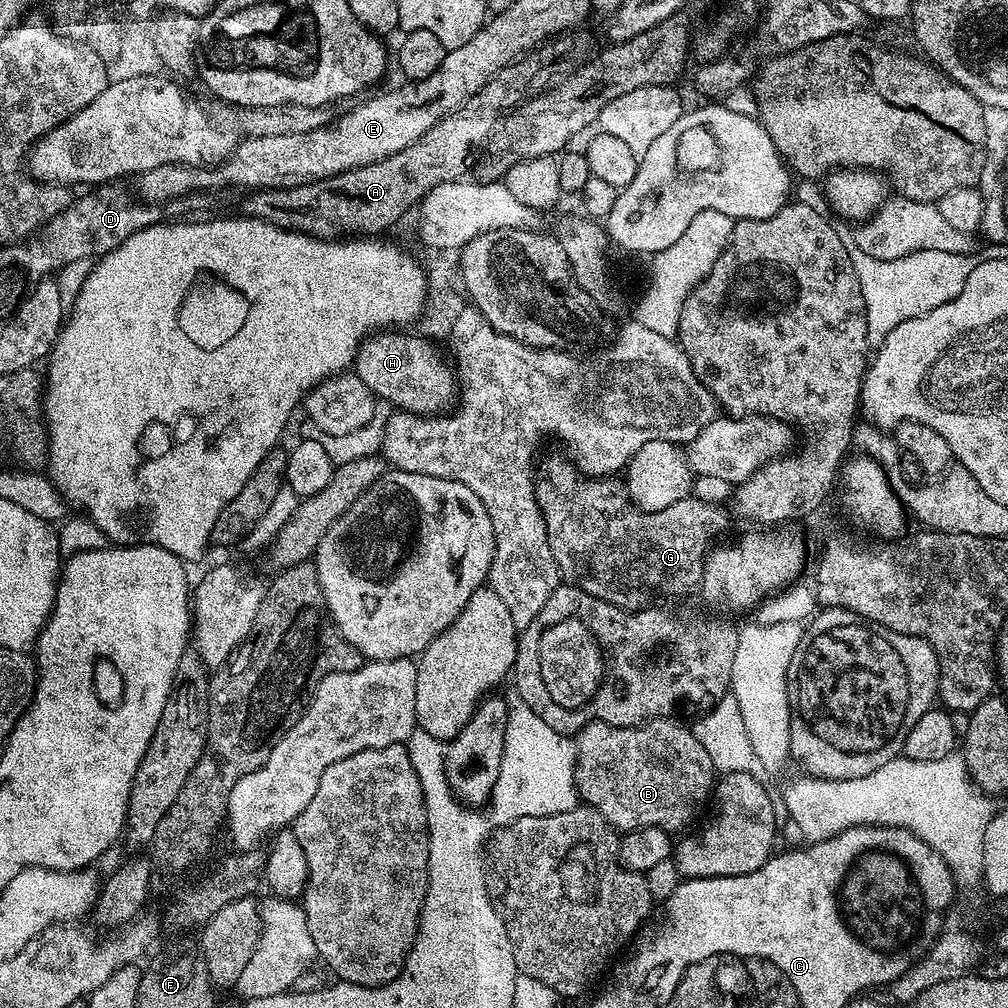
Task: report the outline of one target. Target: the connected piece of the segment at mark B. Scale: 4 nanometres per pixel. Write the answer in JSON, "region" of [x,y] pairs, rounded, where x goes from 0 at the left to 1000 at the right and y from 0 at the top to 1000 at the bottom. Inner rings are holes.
{"region":[[[656,712],[653,714],[641,714],[638,718],[630,718],[624,722],[617,720],[609,720],[601,717],[600,714],[587,714],[580,722],[575,723],[569,731],[571,740],[571,784],[574,793],[578,795],[582,801],[593,804],[593,808],[597,808],[597,812],[601,812],[601,815],[605,815],[605,819],[616,827],[632,825],[634,821],[659,821],[664,827],[678,826],[683,816],[689,812],[694,806],[694,801],[703,797],[704,791],[708,785],[708,763],[704,756],[704,748],[700,748],[700,744],[696,740],[696,736],[692,736],[689,725],[686,721],[683,722],[682,717],[676,716],[671,712]]]}

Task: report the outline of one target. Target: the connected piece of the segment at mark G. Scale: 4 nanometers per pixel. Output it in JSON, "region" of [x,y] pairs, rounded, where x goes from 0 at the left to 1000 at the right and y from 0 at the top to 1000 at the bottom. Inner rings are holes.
{"region":[[[560,450],[538,456],[530,468],[532,497],[540,515],[552,563],[563,578],[620,605],[634,605],[650,596],[647,595],[650,591],[679,591],[697,580],[698,557],[707,541],[715,535],[713,532],[722,524],[724,512],[719,505],[718,509],[702,496],[684,494],[678,497],[677,502],[638,508],[627,499],[618,475],[581,472]]]}

